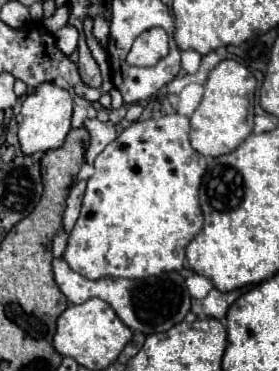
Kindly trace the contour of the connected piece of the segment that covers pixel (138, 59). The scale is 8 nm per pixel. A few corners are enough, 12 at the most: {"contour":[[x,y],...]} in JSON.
{"contour":[[154,27],[136,37],[126,61],[156,65],[168,55],[168,35]]}

